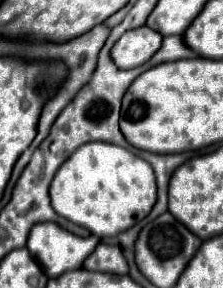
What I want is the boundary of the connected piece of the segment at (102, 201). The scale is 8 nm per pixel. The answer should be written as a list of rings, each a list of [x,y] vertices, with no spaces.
[[[86,143],[58,169],[50,185],[52,207],[68,221],[86,227],[92,235],[116,237],[140,223],[156,203],[156,177],[152,167],[124,147],[112,143]]]

